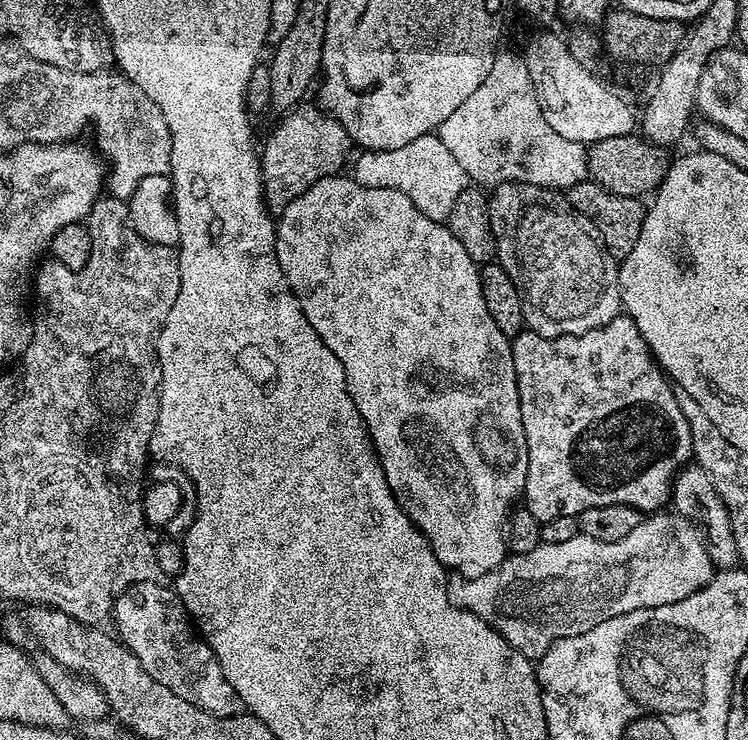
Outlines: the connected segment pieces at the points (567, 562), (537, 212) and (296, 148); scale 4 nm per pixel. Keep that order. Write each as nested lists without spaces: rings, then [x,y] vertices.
[[[661,510],[645,515],[640,524],[634,526],[634,530],[630,530],[630,534],[626,534],[626,538],[618,538],[618,542],[594,542],[594,538],[586,538],[578,534],[574,538],[570,538],[570,542],[554,542],[553,544],[542,542],[526,554],[509,555],[504,563],[490,574],[482,574],[471,578],[465,578],[459,574],[449,575],[448,598],[460,608],[467,608],[478,618],[485,620],[493,630],[502,634],[502,638],[506,638],[506,642],[510,642],[510,646],[514,646],[514,650],[521,652],[527,660],[536,662],[539,661],[542,654],[546,654],[546,650],[550,650],[550,646],[554,642],[558,642],[558,638],[570,638],[574,634],[586,634],[586,630],[594,630],[594,626],[598,626],[598,622],[606,622],[610,618],[618,618],[622,614],[630,614],[634,610],[666,606],[670,602],[682,602],[682,598],[694,594],[702,586],[706,586],[712,581],[713,575],[714,565],[712,559],[708,556],[704,538],[700,535],[700,531],[696,529],[696,525],[685,516],[679,516],[675,510]]]
[[[500,184],[491,193],[488,209],[490,210],[490,226],[494,230],[496,260],[506,270],[506,274],[510,274],[510,278],[518,290],[520,305],[524,311],[524,323],[531,331],[537,332],[542,338],[550,338],[551,340],[557,340],[559,336],[581,336],[590,330],[598,330],[602,326],[606,326],[615,316],[621,315],[622,305],[620,302],[620,269],[618,261],[604,250],[604,245],[581,223],[576,213],[569,208],[563,191],[534,186],[533,184]]]
[[[297,106],[291,112],[283,113],[279,117],[280,125],[269,134],[265,144],[263,141],[262,151],[259,153],[260,177],[264,183],[264,203],[269,213],[272,214],[283,212],[286,206],[290,206],[290,202],[294,202],[294,198],[306,194],[306,190],[310,190],[310,186],[314,186],[314,182],[327,176],[343,173],[345,171],[344,163],[348,160],[348,151],[353,151],[354,148],[348,131],[332,117],[331,112],[325,112],[319,106],[304,107]]]

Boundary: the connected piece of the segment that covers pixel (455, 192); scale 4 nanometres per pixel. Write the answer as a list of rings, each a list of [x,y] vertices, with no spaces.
[[[428,133],[412,139],[396,150],[381,153],[384,155],[384,188],[401,190],[422,214],[445,223],[458,196],[468,184],[453,152],[446,149],[437,135]]]

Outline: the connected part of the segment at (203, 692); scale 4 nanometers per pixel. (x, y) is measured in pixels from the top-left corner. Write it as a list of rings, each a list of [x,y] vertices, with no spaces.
[[[164,584],[131,585],[127,592],[123,592],[116,599],[111,619],[116,620],[114,632],[120,643],[131,650],[134,658],[138,658],[138,662],[142,662],[142,670],[146,670],[146,674],[150,674],[154,682],[162,682],[166,690],[174,690],[178,698],[186,698],[186,702],[206,710],[212,716],[245,715],[246,709],[242,698],[238,698],[238,690],[234,690],[234,686],[226,682],[226,674],[222,674],[222,666],[218,666],[214,650],[210,650],[208,643],[198,635],[192,617],[188,615],[186,606],[180,601],[175,587]]]

